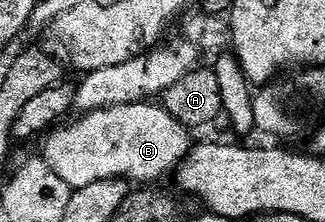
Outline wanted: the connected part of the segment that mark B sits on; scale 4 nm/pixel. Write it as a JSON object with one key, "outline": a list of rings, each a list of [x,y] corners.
{"outline":[[[156,102],[103,108],[97,112],[81,115],[76,119],[80,120],[51,129],[43,141],[45,144],[44,152],[42,152],[42,159],[48,163],[50,170],[54,170],[54,174],[58,174],[58,178],[62,178],[62,182],[69,184],[73,190],[82,186],[90,186],[90,182],[99,180],[115,180],[117,178],[123,178],[129,182],[156,180],[159,176],[166,175],[167,172],[169,175],[190,151],[189,129],[177,123],[175,118]]]}

